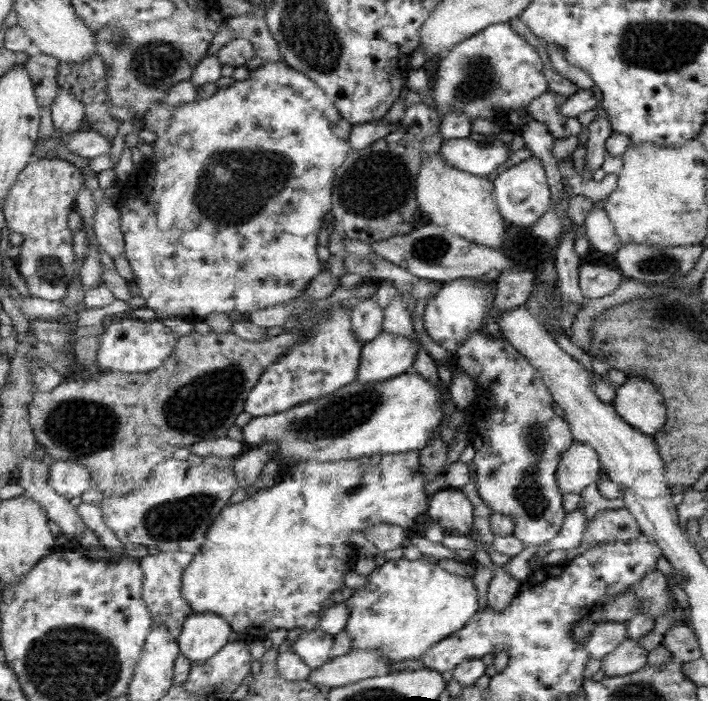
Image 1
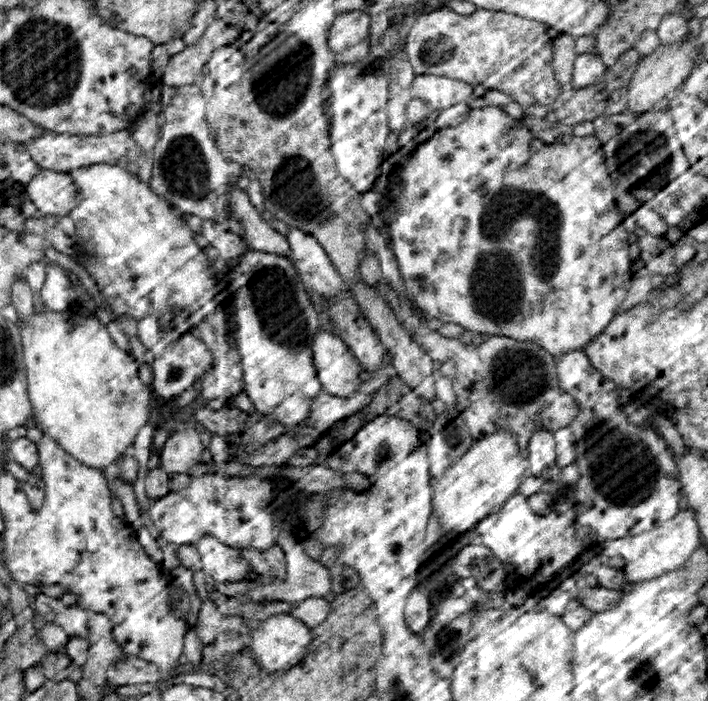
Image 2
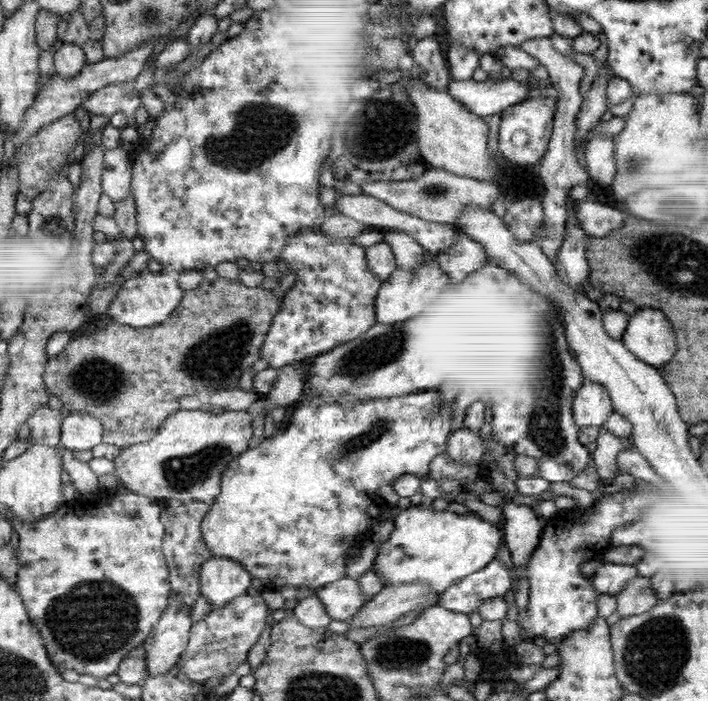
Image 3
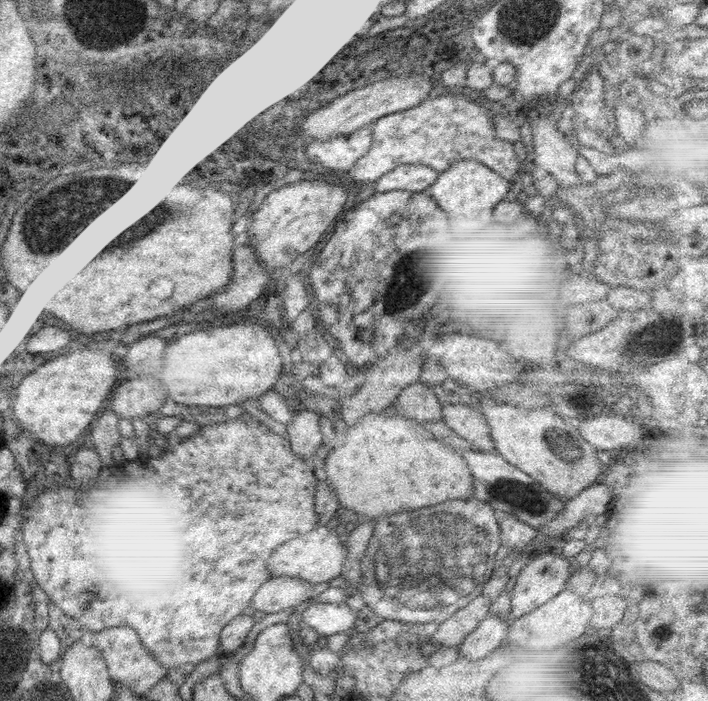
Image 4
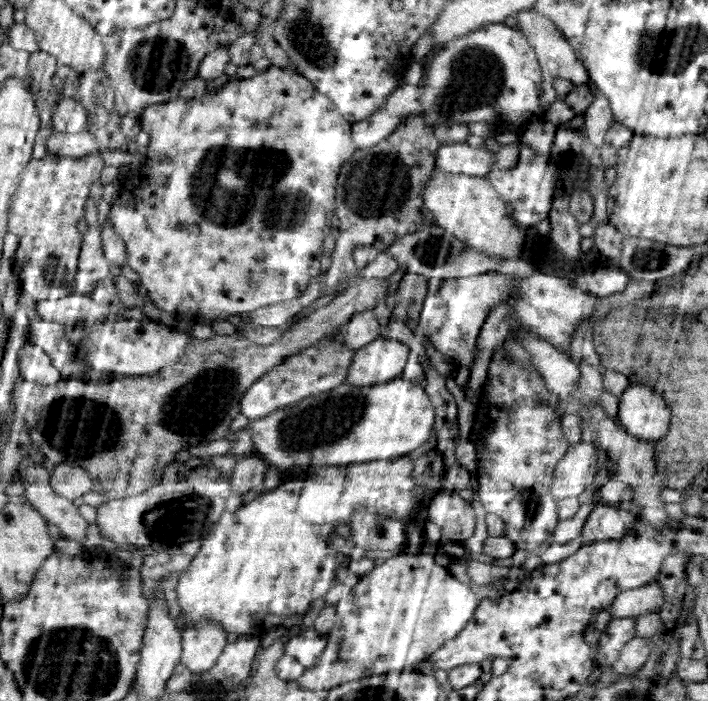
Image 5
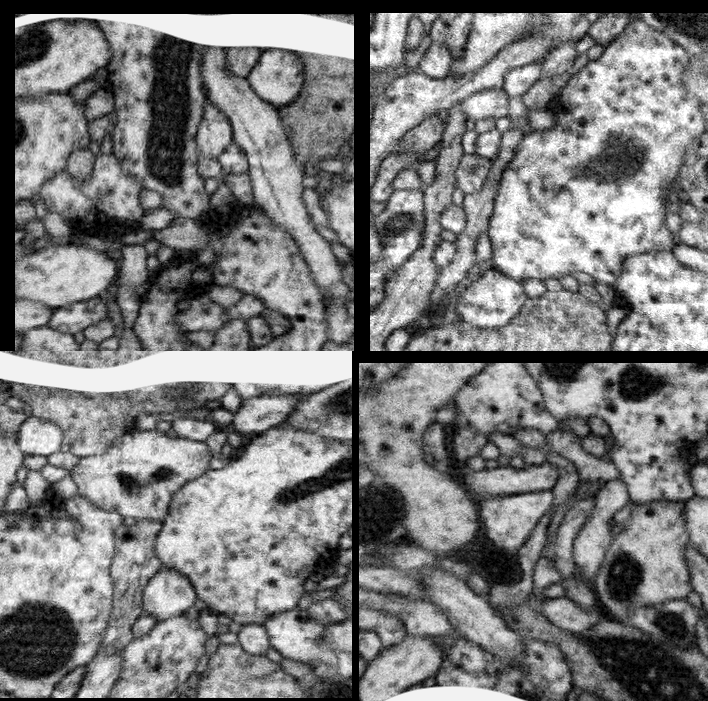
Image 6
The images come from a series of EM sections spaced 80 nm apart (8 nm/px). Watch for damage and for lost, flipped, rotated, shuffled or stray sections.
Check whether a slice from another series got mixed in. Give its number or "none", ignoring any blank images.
4

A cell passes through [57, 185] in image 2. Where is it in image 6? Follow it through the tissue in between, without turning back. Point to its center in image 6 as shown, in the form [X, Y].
[169, 595]

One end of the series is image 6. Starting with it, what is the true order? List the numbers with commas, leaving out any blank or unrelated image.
6, 3, 1, 5, 2

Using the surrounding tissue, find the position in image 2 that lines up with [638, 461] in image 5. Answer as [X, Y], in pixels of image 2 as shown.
[240, 633]

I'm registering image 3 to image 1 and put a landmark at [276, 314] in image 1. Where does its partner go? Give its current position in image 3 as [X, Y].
[285, 263]

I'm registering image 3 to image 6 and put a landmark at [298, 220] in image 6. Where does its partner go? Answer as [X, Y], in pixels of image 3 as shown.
[684, 472]

